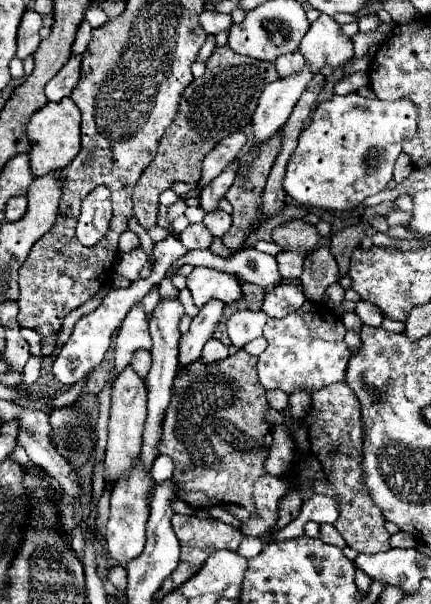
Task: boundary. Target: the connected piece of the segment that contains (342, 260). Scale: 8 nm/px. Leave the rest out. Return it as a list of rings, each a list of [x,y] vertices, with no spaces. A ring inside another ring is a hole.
[[[394,200],[390,202],[382,202],[374,208],[366,208],[364,210],[364,216],[360,220],[360,224],[356,226],[348,226],[340,232],[336,232],[332,238],[330,238],[330,250],[338,262],[338,268],[340,268],[340,276],[344,276],[348,272],[348,266],[350,266],[350,256],[352,256],[352,250],[360,246],[360,240],[366,236],[366,230],[372,228],[372,220],[378,218],[378,216],[388,216],[390,212],[394,212],[398,206]]]

